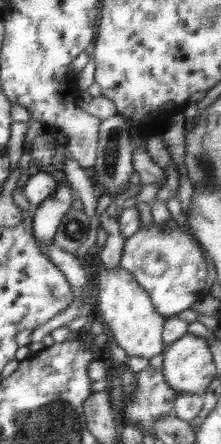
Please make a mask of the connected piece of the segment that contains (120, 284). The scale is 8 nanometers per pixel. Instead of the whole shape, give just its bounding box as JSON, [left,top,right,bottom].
[95,263,166,360]

